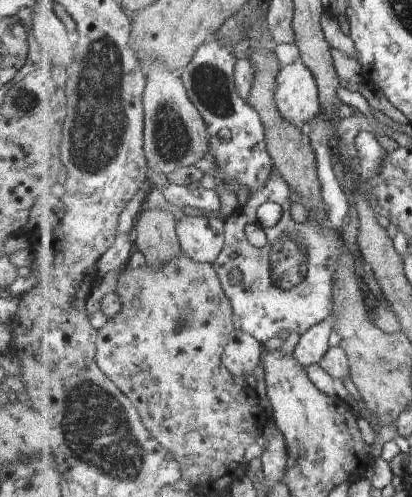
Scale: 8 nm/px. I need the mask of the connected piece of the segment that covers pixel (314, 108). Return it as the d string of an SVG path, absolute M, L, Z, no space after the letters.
M301 59L282 66L275 98L283 118L299 128L323 112L317 79Z

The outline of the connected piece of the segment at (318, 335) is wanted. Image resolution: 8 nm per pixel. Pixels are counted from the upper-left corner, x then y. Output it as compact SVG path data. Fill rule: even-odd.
M331 316L313 326L300 336L293 355L305 366L317 364L325 356L329 348L329 336L334 330L334 320Z

